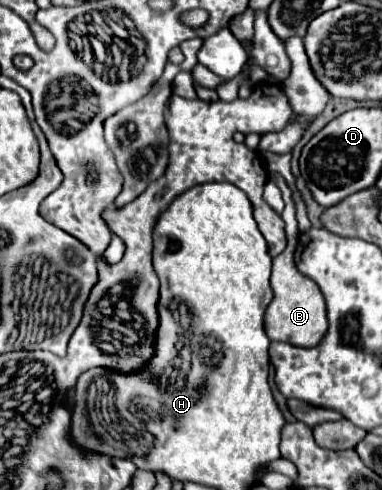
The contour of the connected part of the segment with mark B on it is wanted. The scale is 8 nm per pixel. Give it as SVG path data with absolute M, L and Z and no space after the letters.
M270 173L269 178L274 180L282 192L285 202L285 208L282 212L282 219L285 223L285 232L287 239L286 250L274 258L274 268L272 268L272 302L266 308L264 314L264 328L270 340L280 340L288 342L292 346L316 346L324 332L328 330L328 320L326 320L326 304L322 298L322 292L316 282L310 278L302 276L292 260L292 252L298 245L299 230L295 217L295 205L292 199L292 191L285 180L276 173Z

